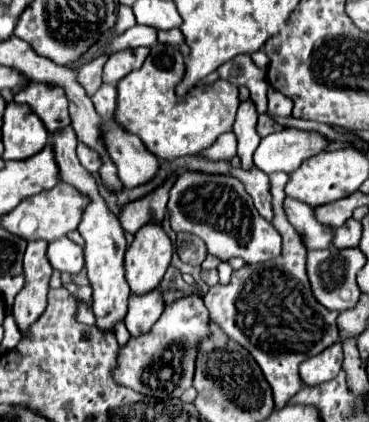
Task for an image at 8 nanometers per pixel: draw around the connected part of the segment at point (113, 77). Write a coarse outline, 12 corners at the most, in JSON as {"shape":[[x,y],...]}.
{"shape":[[128,49],[110,55],[104,65],[102,81],[118,83],[138,69],[150,53]]}

